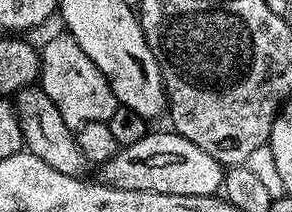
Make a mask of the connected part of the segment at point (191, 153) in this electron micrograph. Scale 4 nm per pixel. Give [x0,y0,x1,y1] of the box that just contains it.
[100,132,224,196]

